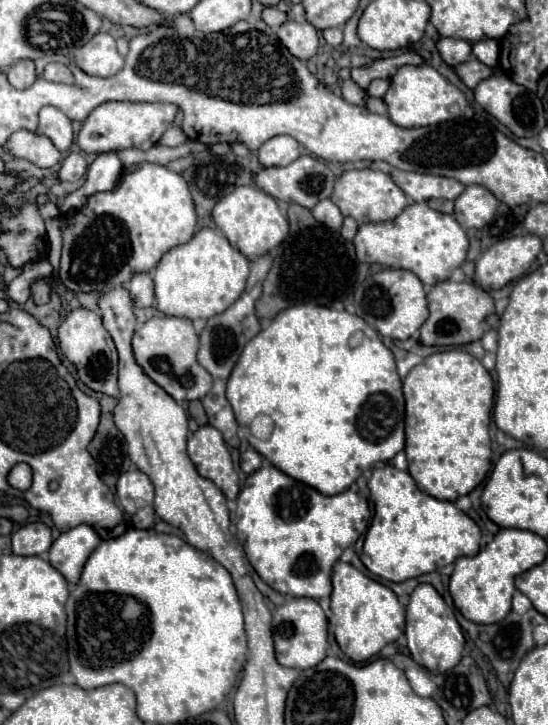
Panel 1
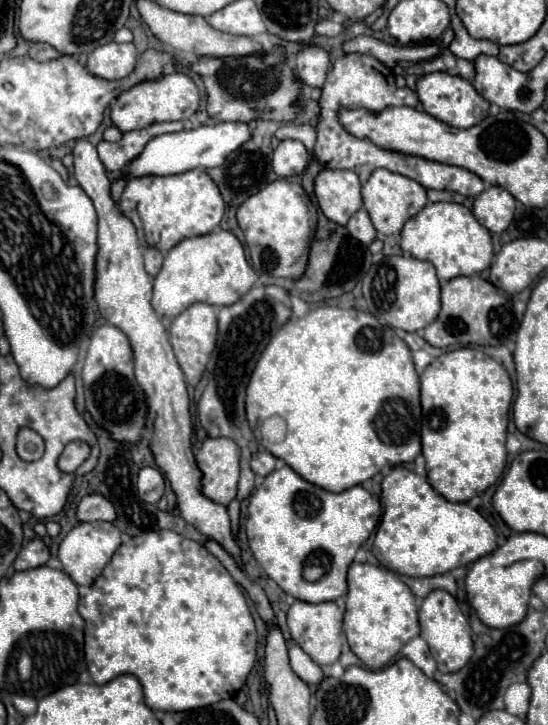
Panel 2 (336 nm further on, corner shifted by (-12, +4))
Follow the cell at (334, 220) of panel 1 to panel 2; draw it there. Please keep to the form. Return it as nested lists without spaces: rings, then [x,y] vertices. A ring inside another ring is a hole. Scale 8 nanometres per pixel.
[[[364,207],[358,209],[358,211],[350,217],[346,229],[348,229],[350,235],[352,235],[354,239],[358,239],[362,245],[370,245],[370,243],[374,241],[374,237],[376,237],[376,229],[374,229],[374,225],[372,225],[372,221],[370,221],[370,217],[368,217],[368,213],[366,213]]]

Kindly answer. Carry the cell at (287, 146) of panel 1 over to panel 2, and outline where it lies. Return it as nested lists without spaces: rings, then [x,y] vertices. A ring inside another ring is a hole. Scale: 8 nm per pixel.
[[[284,139],[274,151],[272,167],[278,177],[292,177],[306,169],[308,165],[308,149],[302,141]]]

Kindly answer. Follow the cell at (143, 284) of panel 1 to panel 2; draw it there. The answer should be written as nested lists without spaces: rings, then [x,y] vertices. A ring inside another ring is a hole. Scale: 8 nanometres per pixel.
[[[148,247],[148,249],[144,251],[144,265],[146,265],[146,273],[148,273],[150,277],[156,277],[156,275],[158,275],[158,271],[160,271],[160,267],[162,267],[162,261],[164,261],[164,257],[162,257],[160,251],[156,251],[156,249],[152,249],[152,247]]]

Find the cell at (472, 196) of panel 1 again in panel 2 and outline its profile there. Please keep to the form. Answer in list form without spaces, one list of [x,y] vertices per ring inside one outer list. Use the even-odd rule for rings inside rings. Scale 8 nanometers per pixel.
[[[486,187],[476,199],[472,213],[492,233],[502,233],[514,217],[516,199],[504,187]]]

